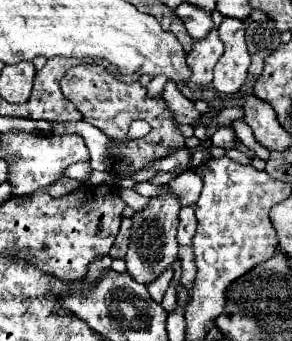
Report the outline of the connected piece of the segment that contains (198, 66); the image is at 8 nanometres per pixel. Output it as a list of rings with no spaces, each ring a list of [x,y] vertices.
[[[214,28],[212,34],[208,34],[208,38],[204,38],[204,42],[196,42],[194,40],[194,48],[192,54],[186,56],[186,64],[190,68],[190,82],[206,86],[212,82],[212,68],[216,66],[216,62],[220,60],[220,56],[224,54],[224,44],[218,38],[218,30]]]

